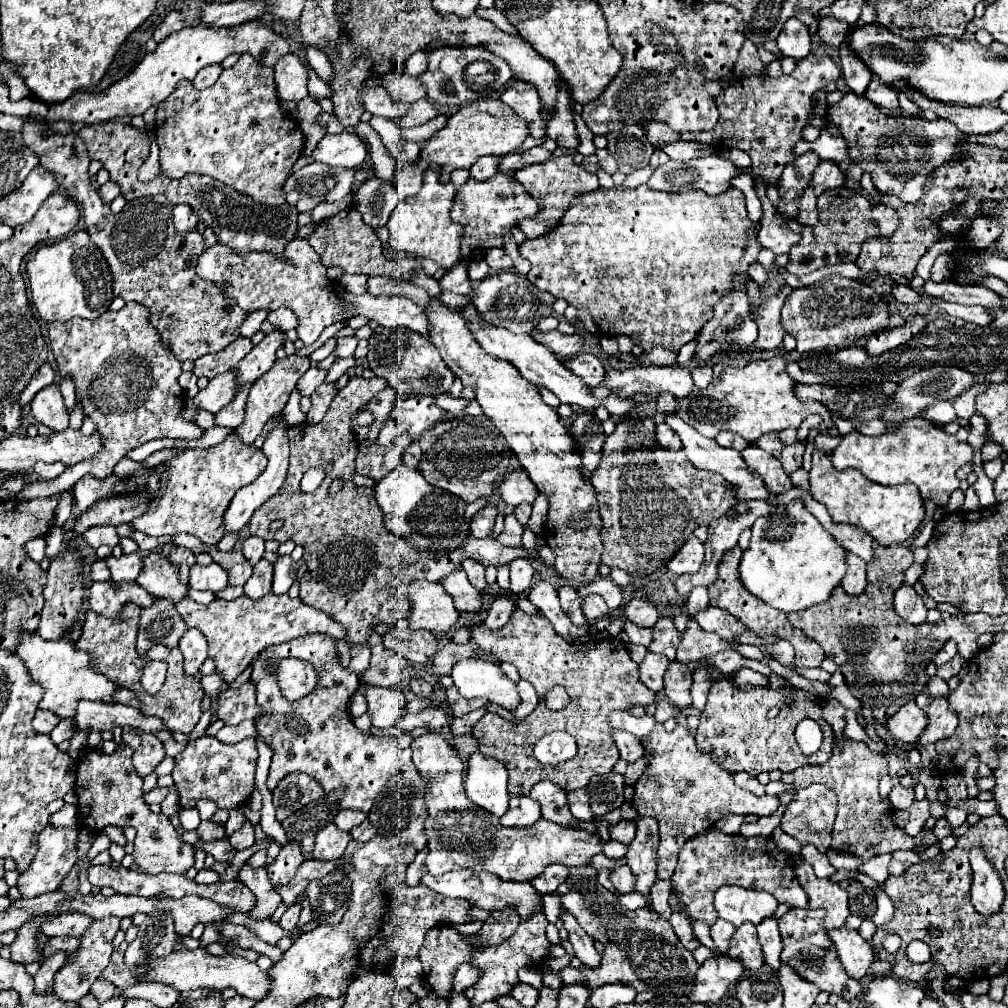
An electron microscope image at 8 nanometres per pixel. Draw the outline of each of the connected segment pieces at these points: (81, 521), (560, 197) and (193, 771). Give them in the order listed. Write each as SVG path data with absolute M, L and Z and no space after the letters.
M151 474L145 490L127 494L127 496L113 496L111 500L95 502L85 514L81 514L77 518L77 522L73 526L75 536L83 534L83 530L89 530L91 526L129 524L133 518L143 514L143 510L147 510L149 496L155 494L157 488L159 488L159 474Z
M553 156L551 160L547 160L545 164L533 164L533 166L525 166L523 170L515 172L513 174L515 180L519 180L523 184L523 188L535 196L535 200L539 202L539 214L531 220L523 220L519 222L519 228L523 230L523 234L527 238L537 238L537 236L543 236L545 232L553 230L561 216L565 214L565 210L569 208L571 200L579 194L585 194L585 192L593 192L599 188L597 184L597 176L583 170L581 166L577 166L571 156Z
M213 736L199 738L183 748L175 756L173 780L179 790L181 808L195 808L199 798L211 798L217 808L237 808L249 802L255 788L255 766L257 766L257 740L253 736L243 738L237 744L223 744Z

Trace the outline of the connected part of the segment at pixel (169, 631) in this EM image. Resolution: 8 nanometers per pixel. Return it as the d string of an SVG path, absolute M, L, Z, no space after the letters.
M155 598L149 608L141 610L141 624L137 634L137 652L143 658L143 652L149 652L155 644L177 646L187 626L175 608L173 600Z

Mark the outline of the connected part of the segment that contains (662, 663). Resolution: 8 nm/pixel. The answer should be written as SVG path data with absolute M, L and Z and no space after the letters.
M647 652L643 664L639 666L639 674L641 680L645 682L645 686L653 692L661 692L663 690L663 674L667 670L667 658L663 658L661 654L653 654Z

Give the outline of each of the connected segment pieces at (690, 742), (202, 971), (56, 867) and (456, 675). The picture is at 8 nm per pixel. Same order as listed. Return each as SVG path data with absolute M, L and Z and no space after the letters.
M655 724L653 732L643 740L643 746L647 750L647 768L639 778L639 790L635 784L633 806L639 816L653 816L659 822L659 878L671 878L677 866L677 854L683 848L683 844L695 834L709 830L725 814L755 814L761 818L771 816L779 806L777 796L765 794L757 798L755 794L735 786L733 774L725 772L721 766L711 762L713 758L697 748L695 736L687 726L677 726L673 732L667 732L663 724Z
M120 929L113 939L113 954L111 954L111 962L109 966L103 970L101 978L107 982L113 982L117 988L129 988L137 982L163 982L173 986L175 990L183 992L183 990L197 990L197 988L215 988L215 990L225 990L225 988L235 988L239 992L239 996L245 998L265 998L267 990L271 988L271 978L267 978L267 974L263 970L259 970L257 962L249 962L247 958L241 956L213 956L207 950L173 950L167 958L155 958L147 964L139 964L135 966L127 966L123 960L123 954L119 952L118 947L125 939L125 932Z
M47 826L41 834L39 834L39 850L29 866L27 872L19 874L19 882L17 888L21 892L23 898L35 898L35 894L45 894L45 892L53 892L63 884L63 878L69 874L69 870L75 864L77 858L77 850L75 850L75 842L77 842L77 832L79 830L65 830L65 828L55 828L55 826Z
M483 658L461 660L453 666L451 678L465 698L487 698L505 710L515 710L519 706L515 682L509 680L495 662Z

